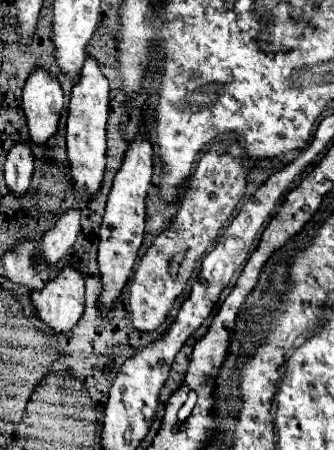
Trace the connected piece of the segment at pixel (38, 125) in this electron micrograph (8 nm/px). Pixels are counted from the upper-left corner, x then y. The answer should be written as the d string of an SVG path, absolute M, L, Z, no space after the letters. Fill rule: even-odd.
M36 68L26 80L22 92L22 110L32 144L44 146L56 132L64 110L64 94L56 78L44 68Z

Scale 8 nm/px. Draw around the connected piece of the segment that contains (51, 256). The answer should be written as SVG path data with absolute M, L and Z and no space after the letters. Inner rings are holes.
M68 210L56 222L56 226L44 234L38 256L48 266L56 266L68 254L68 250L74 246L78 234L80 234L80 212Z

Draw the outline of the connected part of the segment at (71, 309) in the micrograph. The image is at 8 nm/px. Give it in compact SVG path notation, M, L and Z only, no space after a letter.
M68 266L42 292L32 292L30 300L46 332L70 334L84 314L84 278Z

